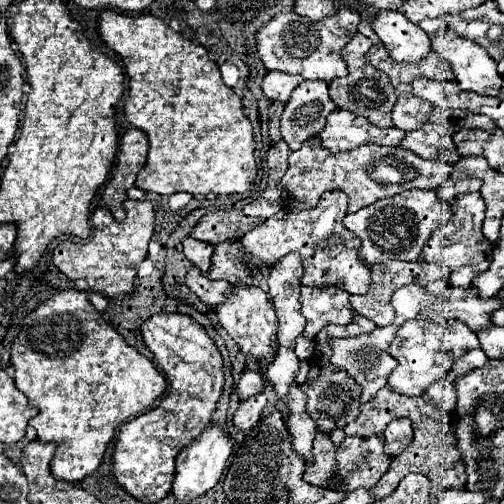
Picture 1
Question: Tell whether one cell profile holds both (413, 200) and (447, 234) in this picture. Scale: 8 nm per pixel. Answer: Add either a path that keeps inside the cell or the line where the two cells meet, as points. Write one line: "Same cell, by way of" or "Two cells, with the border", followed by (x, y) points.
Two cells, with the border (423, 261), (422, 249), (428, 242), (428, 239), (432, 237), (436, 229), (448, 223), (452, 218), (453, 213), (449, 204)

